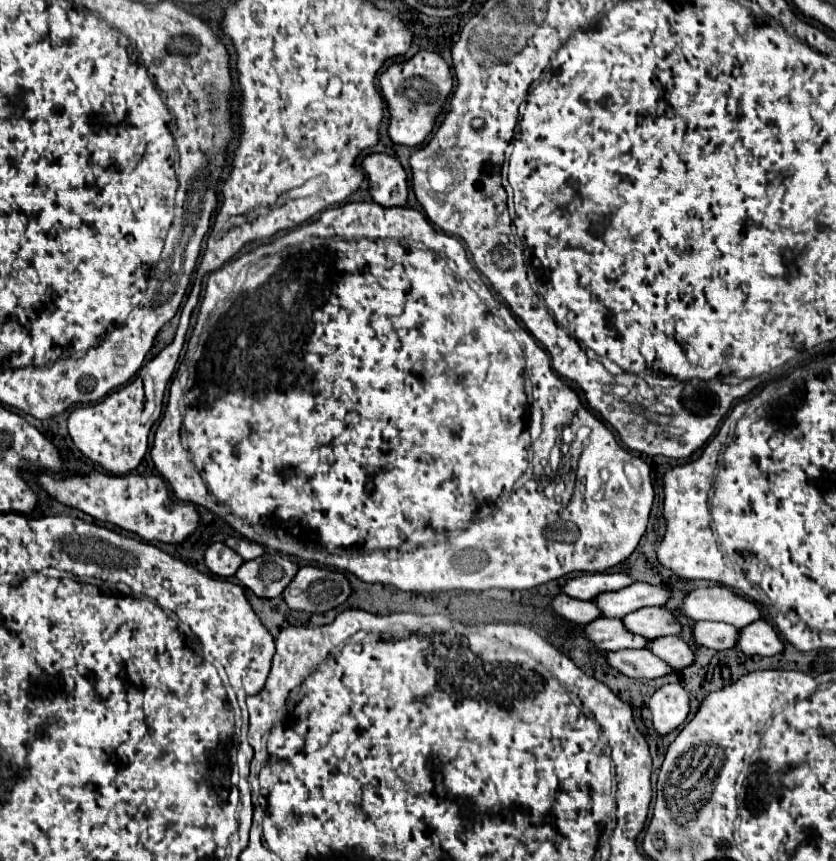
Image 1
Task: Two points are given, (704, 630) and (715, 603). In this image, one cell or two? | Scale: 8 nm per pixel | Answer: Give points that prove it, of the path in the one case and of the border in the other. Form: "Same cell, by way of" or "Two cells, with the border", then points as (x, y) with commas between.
Two cells, with the border (696, 621), (704, 620), (724, 622), (729, 623), (730, 625), (733, 625), (737, 628)

